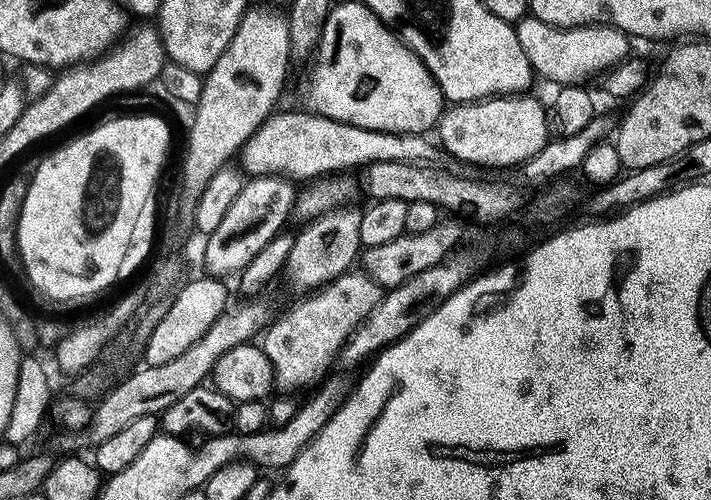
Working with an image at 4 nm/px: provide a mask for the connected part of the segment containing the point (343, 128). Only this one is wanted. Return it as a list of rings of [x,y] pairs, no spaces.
[[[280,110],[265,119],[259,130],[243,145],[240,166],[251,177],[285,176],[294,182],[310,182],[354,170],[350,168],[364,168],[374,162],[410,161],[434,164],[442,154],[439,147],[434,142],[433,144],[422,134],[366,130],[365,127],[328,119],[307,110]]]

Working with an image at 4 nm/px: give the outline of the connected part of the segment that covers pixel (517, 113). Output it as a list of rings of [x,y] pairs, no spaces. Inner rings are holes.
[[[532,94],[493,96],[490,100],[474,100],[470,104],[452,104],[440,117],[439,132],[439,143],[445,153],[449,152],[453,161],[463,161],[468,166],[481,164],[484,168],[512,168],[515,164],[523,166],[550,140],[548,112],[545,105],[543,108]]]

